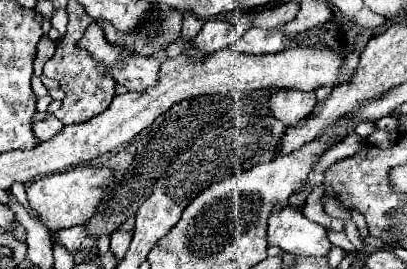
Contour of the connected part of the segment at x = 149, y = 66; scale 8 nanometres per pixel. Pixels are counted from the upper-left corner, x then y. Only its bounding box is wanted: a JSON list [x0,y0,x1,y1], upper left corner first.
[79,23,161,93]

